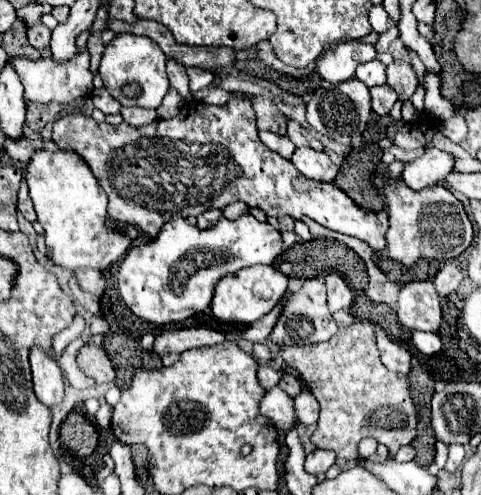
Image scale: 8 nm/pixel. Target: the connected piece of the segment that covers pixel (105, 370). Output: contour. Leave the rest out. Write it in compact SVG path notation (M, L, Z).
M94 344L82 346L82 350L78 352L78 366L88 378L96 380L98 384L112 382L116 378L110 358L100 346L94 346Z

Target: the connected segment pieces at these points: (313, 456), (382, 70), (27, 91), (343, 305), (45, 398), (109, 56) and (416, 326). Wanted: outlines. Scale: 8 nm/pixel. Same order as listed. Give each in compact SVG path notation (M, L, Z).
M314 450L306 456L304 468L306 468L306 472L318 476L318 474L324 474L334 464L334 458L336 458L336 454L332 450Z
M370 60L366 64L360 64L356 68L356 78L362 80L368 88L386 84L386 66L378 60Z
M88 52L76 54L68 64L56 64L52 58L40 58L36 62L26 58L10 58L10 64L20 74L20 82L24 86L24 100L26 102L40 102L40 104L74 104L80 98L86 98L94 86L92 86L92 72L90 72L90 56Z
M330 272L326 276L326 288L328 288L328 308L330 308L330 312L350 308L354 294L348 288L346 280L338 272Z
M32 346L30 366L32 366L32 382L36 396L46 406L58 404L64 398L64 380L60 366L40 346Z
M118 34L110 44L106 44L102 62L100 62L100 76L104 80L104 88L122 104L122 106L138 106L156 110L166 96L170 82L166 74L166 56L160 46L146 36L136 34Z
M432 280L408 282L398 294L398 320L410 330L438 332L442 322L440 298Z

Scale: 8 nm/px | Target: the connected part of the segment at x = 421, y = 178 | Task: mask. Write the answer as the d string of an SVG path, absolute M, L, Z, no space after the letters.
M428 148L420 158L404 166L402 178L410 188L422 190L426 186L444 182L446 176L454 172L454 162L456 158L452 154L436 148Z

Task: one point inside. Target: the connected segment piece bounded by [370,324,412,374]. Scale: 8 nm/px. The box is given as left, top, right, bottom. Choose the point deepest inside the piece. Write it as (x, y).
(394, 357)

